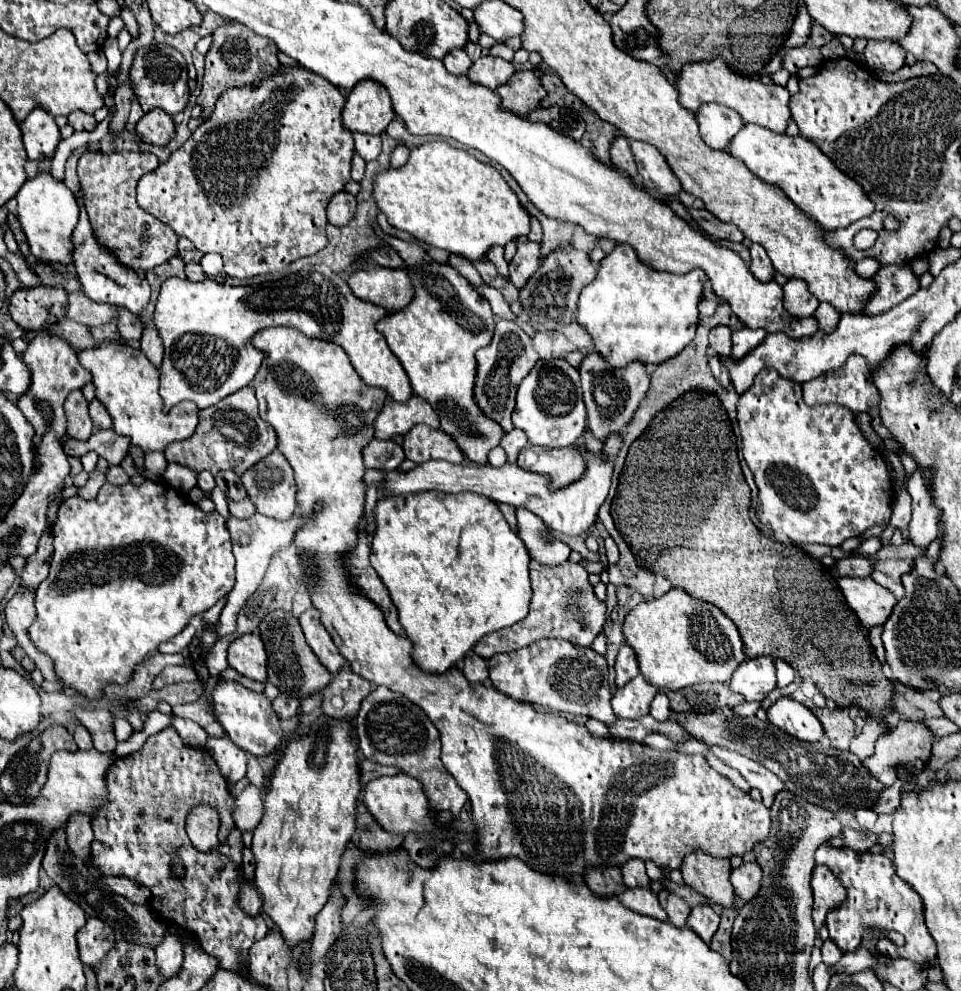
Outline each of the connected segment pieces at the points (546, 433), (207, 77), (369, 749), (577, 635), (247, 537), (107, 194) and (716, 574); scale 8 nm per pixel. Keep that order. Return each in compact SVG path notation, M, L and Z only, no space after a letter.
M565 359L539 361L517 389L517 405L513 411L513 425L523 429L533 445L549 449L567 447L575 443L585 431L583 393L579 391L579 371Z
M229 21L227 25L221 25L213 33L213 45L209 53L205 55L205 75L203 75L203 89L197 99L197 105L203 107L203 117L211 115L211 109L215 107L217 97L227 91L227 87L235 85L249 85L257 83L259 79L265 79L271 73L279 71L277 61L277 47L275 43L269 43L261 35L255 35L241 23Z
M381 685L373 689L367 699L363 699L363 707L355 717L355 733L365 759L381 765L393 765L409 775L415 775L415 779L419 779L425 785L427 797L433 801L435 811L451 811L455 817L459 815L463 803L467 801L467 793L455 783L451 773L443 767L439 759L439 731L421 707L411 703L401 693L395 693Z
M567 561L555 567L543 567L541 563L531 563L529 579L533 587L533 599L531 599L529 615L509 629L485 635L475 645L475 653L481 655L483 659L489 659L491 655L497 655L503 651L515 651L545 637L565 639L575 645L589 647L593 643L593 627L603 627L607 613L605 613L605 603L595 597L587 577L589 573L583 569L581 563Z
M251 515L249 519L235 519L235 517L229 517L227 519L227 531L231 533L231 541L233 541L233 555L237 559L237 583L235 587L231 589L229 597L227 597L227 605L221 613L221 619L219 619L219 625L215 627L215 631L219 633L219 637L235 631L235 619L239 615L239 609L243 609L245 601L249 599L251 593L257 591L265 571L267 571L267 565L273 557L273 553L289 547L289 543L293 543L293 537L295 537L295 531L299 529L299 523L303 523L301 517L293 517L289 521L277 521L277 519L271 519L271 517L265 517L265 515Z
M91 151L81 155L79 159L79 179L85 197L85 207L91 215L91 223L95 223L95 231L99 231L99 239L111 245L111 251L119 255L119 261L139 273L145 273L167 259L177 255L179 237L171 227L143 211L135 201L135 187L145 173L155 171L159 159L153 153L143 151Z
M701 371L701 385L697 385L695 391L691 393L679 393L677 399L667 405L663 411L659 411L647 431L643 435L639 435L631 447L629 447L629 453L627 453L627 459L625 459L625 465L623 465L623 471L621 471L621 477L619 477L619 487L617 487L617 495L615 495L615 505L611 503L611 511L613 511L613 519L615 519L615 527L617 531L623 535L623 539L627 541L627 545L631 547L631 551L635 553L637 559L641 559L641 567L657 573L657 575L663 575L671 581L673 587L677 589L683 589L687 591L689 595L693 597L699 597L699 599L705 599L705 601L711 601L715 603L719 609L723 609L727 613L727 617L731 617L735 621L735 625L739 627L739 633L743 635L743 643L745 643L745 655L751 659L751 657L759 657L759 655L769 655L773 659L785 659L791 663L793 669L799 671L801 677L809 677L817 689L827 697L827 699L835 699L835 703L853 703L857 707L861 707L865 713L869 713L871 719L877 719L877 721L883 721L887 709L891 707L891 681L883 675L881 671L881 665L873 665L871 663L879 663L879 659L875 657L873 649L871 649L871 643L869 643L869 635L867 635L867 629L861 627L855 611L847 605L843 593L839 591L839 585L833 583L833 577L831 577L831 571L815 557L807 555L805 551L801 553L799 547L795 547L793 543L779 543L775 541L773 537L767 537L765 533L761 533L755 523L749 519L749 505L751 505L751 499L749 499L749 485L741 473L741 465L739 465L739 459L737 459L737 443L735 443L735 433L733 433L733 427L731 427L731 421L729 421L729 415L727 415L727 409L723 407L723 397L727 397L727 393L711 393L711 385L703 385L703 371Z

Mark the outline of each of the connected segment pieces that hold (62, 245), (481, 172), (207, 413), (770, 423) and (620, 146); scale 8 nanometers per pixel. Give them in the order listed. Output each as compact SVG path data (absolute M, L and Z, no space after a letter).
M39 173L21 187L17 195L17 217L31 245L31 253L45 263L73 263L73 229L79 221L79 205L65 183L55 181L49 173Z
M431 141L413 147L407 165L379 173L375 177L373 197L377 201L377 207L387 215L389 225L407 231L409 235L431 247L445 249L449 253L461 253L469 261L483 261L487 259L491 247L505 247L511 239L519 235L529 235L531 231L529 213L519 203L519 197L501 177L501 173L495 167L477 161L467 151L455 149L445 141Z
M245 387L239 389L235 395L221 399L215 407L203 409L199 413L199 425L195 429L195 435L191 435L191 439L185 439L183 443L171 443L171 447L165 449L165 455L169 463L175 461L187 465L197 473L207 469L213 475L217 475L219 471L231 469L237 475L243 475L249 467L267 457L275 447L277 447L275 429L259 417L253 387Z
M773 367L763 369L757 377L755 383L741 395L737 403L737 421L741 429L741 441L743 441L743 459L749 465L749 469L755 475L755 483L759 487L759 505L757 505L757 517L759 521L773 531L777 537L787 537L793 543L819 543L819 545L841 545L849 537L859 537L865 529L873 525L887 525L891 519L891 499L893 499L893 487L891 487L891 477L887 471L887 465L883 457L871 447L871 443L863 437L861 429L855 423L855 415L843 407L843 405L819 405L819 407L809 407L803 397L801 397L801 385L795 381L783 379Z
M617 135L611 143L611 163L619 169L625 169L627 173L631 173L633 179L637 179L637 167L635 167L635 159L631 153L631 145L629 139L625 135Z

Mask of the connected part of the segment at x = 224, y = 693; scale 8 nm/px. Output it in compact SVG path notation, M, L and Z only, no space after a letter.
M219 681L213 693L213 709L217 721L225 727L229 739L255 757L267 757L281 741L281 721L275 715L271 701L263 693L245 689L237 681Z

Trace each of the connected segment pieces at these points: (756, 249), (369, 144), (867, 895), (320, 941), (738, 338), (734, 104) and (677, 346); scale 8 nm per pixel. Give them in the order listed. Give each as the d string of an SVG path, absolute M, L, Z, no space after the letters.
M753 243L753 245L749 247L749 251L751 251L749 271L753 273L753 277L755 277L757 281L761 281L761 283L771 281L771 279L773 279L773 275L775 275L775 269L773 269L773 263L771 263L771 259L767 257L765 249L763 249L761 245Z
M353 133L355 139L355 151L365 159L365 161L373 161L379 153L381 153L381 137L377 135L359 135Z
M825 843L815 853L815 861L817 861L817 865L827 865L841 879L841 883L847 889L847 901L843 903L843 907L831 911L831 915L827 917L829 939L841 949L841 953L851 953L851 951L859 949L865 927L881 927L881 929L899 931L905 937L905 945L897 947L889 939L879 939L875 945L875 951L879 951L881 955L887 955L891 959L909 959L919 965L935 963L937 947L925 927L923 903L921 903L919 895L911 887L907 887L907 883L903 883L903 879L899 879L895 875L895 867L887 855L883 855L883 853L875 855L869 851L857 853L849 847L837 849L837 847L831 847Z
M333 885L331 899L323 907L323 911L317 915L315 935L313 935L313 947L311 947L311 961L317 963L325 957L327 949L335 941L335 937L341 931L341 909L345 905L345 897L339 891L337 885Z
M747 327L733 331L733 357L743 359L751 349L763 343L767 331L747 331Z
M715 59L709 63L687 63L683 65L681 75L675 79L675 87L679 91L679 103L689 111L697 111L705 103L721 103L729 109L735 109L743 123L755 123L767 127L777 133L785 133L787 123L791 119L789 113L789 91L779 85L765 85L759 79L747 79L743 75L735 75L723 59Z
M615 245L615 249L599 263L597 277L579 295L577 323L591 335L595 353L599 353L611 367L625 367L631 361L639 363L663 363L679 355L695 337L695 327L699 321L699 301L703 295L703 285L707 275L701 269L693 269L685 275L659 273L643 265L629 245Z

